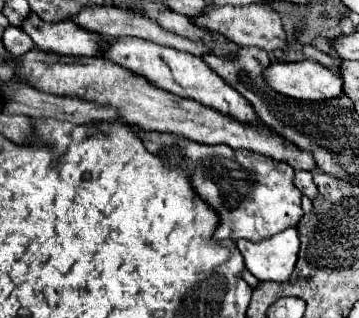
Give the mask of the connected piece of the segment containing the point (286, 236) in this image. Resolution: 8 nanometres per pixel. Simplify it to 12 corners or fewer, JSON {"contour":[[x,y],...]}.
{"contour":[[295,227],[237,241],[245,267],[259,281],[283,283],[299,255]]}

